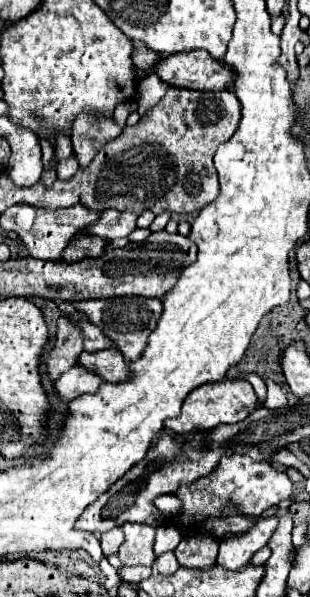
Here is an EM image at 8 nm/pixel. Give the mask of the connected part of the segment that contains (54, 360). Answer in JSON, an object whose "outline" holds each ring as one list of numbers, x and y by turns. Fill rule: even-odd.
{"outline":[[62,313,58,319,58,333,56,333,56,345,46,357,48,375,56,381,62,373,72,369,76,365,78,353,84,351,84,333,78,327,78,323]]}

